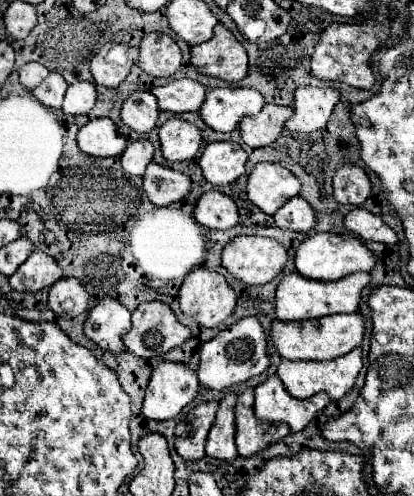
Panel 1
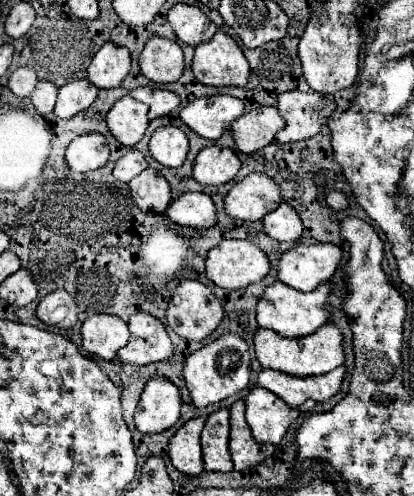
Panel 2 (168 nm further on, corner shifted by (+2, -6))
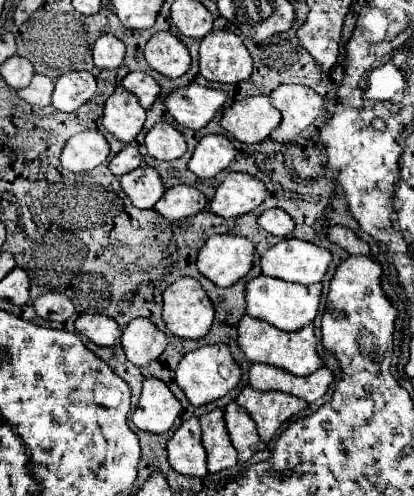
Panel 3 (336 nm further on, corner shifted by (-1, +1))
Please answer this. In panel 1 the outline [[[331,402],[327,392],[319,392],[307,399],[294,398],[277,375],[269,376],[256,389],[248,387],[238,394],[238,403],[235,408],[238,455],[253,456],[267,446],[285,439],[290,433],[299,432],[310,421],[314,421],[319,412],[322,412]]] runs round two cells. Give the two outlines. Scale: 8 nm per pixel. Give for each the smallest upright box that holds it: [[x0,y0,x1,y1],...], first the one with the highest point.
[[254,375,331,433],[235,387,292,457]]

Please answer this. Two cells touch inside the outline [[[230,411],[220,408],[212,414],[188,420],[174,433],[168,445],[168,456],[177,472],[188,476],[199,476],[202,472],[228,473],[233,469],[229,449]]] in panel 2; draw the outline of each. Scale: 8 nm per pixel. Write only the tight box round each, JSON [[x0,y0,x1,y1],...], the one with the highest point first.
[[200,408,233,473],[168,415,206,476]]

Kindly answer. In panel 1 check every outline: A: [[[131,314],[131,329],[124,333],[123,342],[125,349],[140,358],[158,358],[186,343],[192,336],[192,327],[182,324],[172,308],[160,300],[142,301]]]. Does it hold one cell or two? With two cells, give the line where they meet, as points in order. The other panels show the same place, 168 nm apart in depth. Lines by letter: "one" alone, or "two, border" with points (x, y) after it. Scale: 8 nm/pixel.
A: one

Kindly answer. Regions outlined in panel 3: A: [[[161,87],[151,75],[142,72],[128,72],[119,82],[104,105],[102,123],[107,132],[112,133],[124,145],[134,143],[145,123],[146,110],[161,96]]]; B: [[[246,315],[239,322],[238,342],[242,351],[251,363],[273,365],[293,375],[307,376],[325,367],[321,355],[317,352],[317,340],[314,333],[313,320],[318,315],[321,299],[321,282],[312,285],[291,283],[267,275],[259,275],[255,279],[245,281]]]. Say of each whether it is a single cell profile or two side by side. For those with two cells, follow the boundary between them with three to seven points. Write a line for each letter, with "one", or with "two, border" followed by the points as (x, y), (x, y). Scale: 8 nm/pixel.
A: two, border (119, 86), (131, 92), (145, 110)
B: two, border (246, 314), (265, 320), (283, 331), (293, 331), (309, 323), (311, 324)

